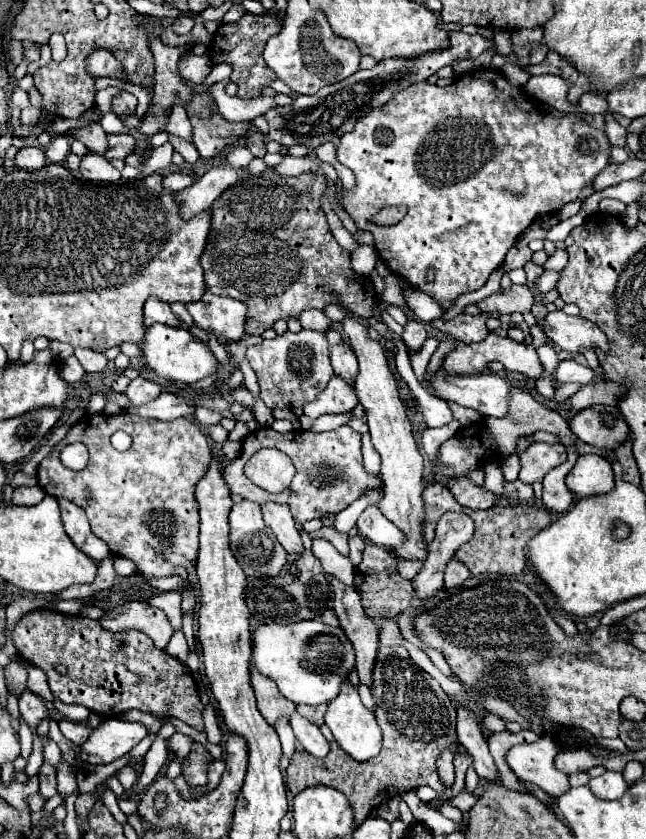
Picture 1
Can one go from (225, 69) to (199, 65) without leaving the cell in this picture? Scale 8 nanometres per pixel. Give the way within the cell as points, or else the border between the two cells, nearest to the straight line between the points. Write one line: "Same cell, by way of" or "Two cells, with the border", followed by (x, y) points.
Two cells, with the border (202, 86), (203, 81), (212, 71), (212, 65)

